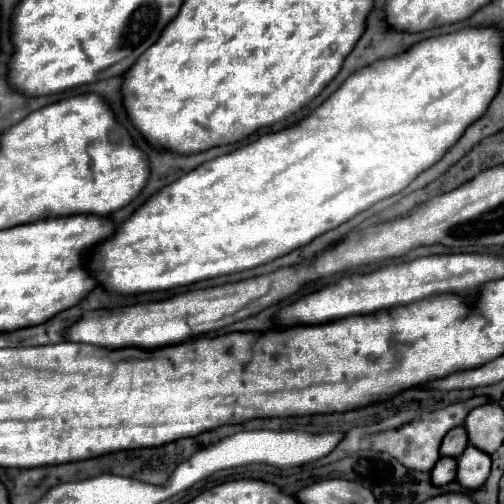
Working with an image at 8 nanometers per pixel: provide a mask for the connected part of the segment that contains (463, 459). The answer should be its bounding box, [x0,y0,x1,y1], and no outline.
[456,444,490,488]

